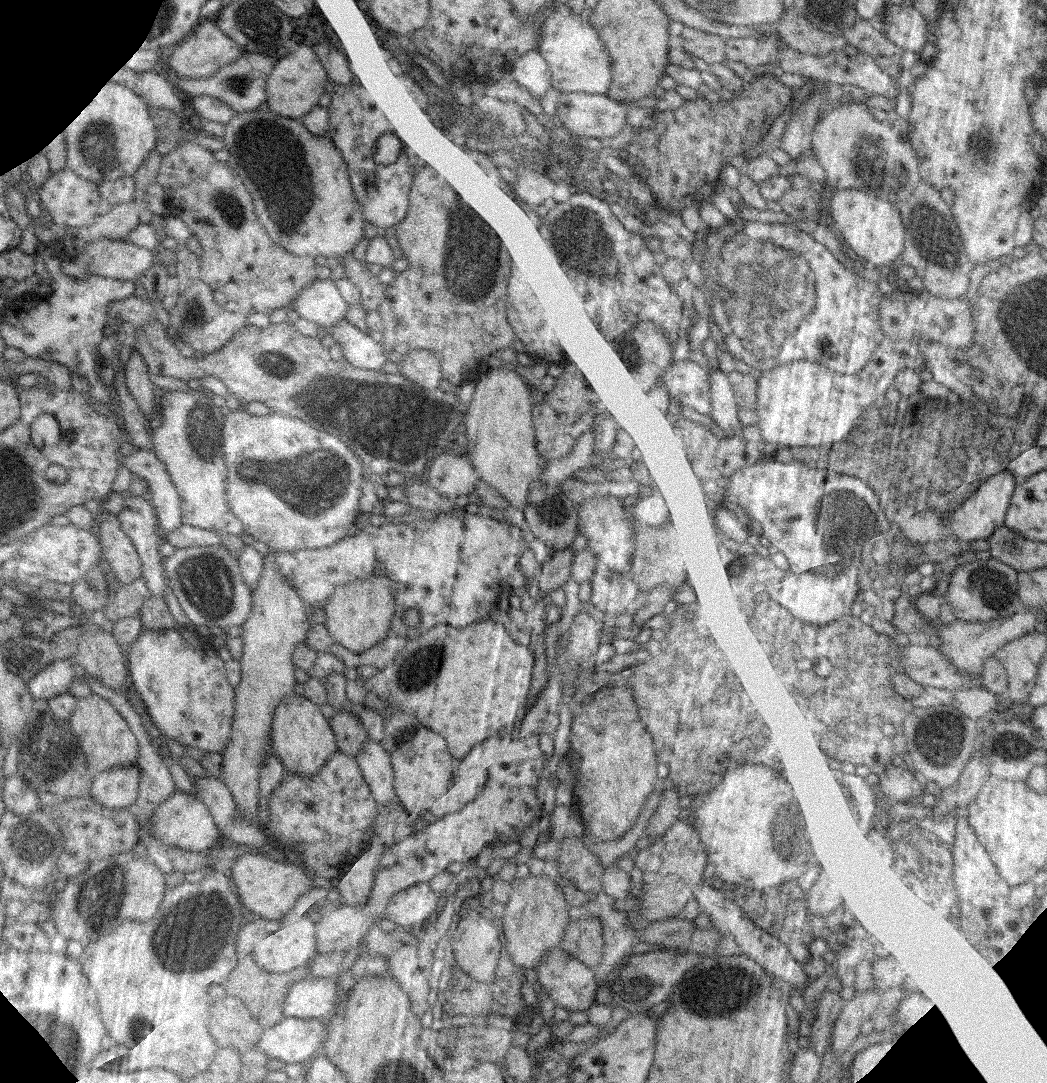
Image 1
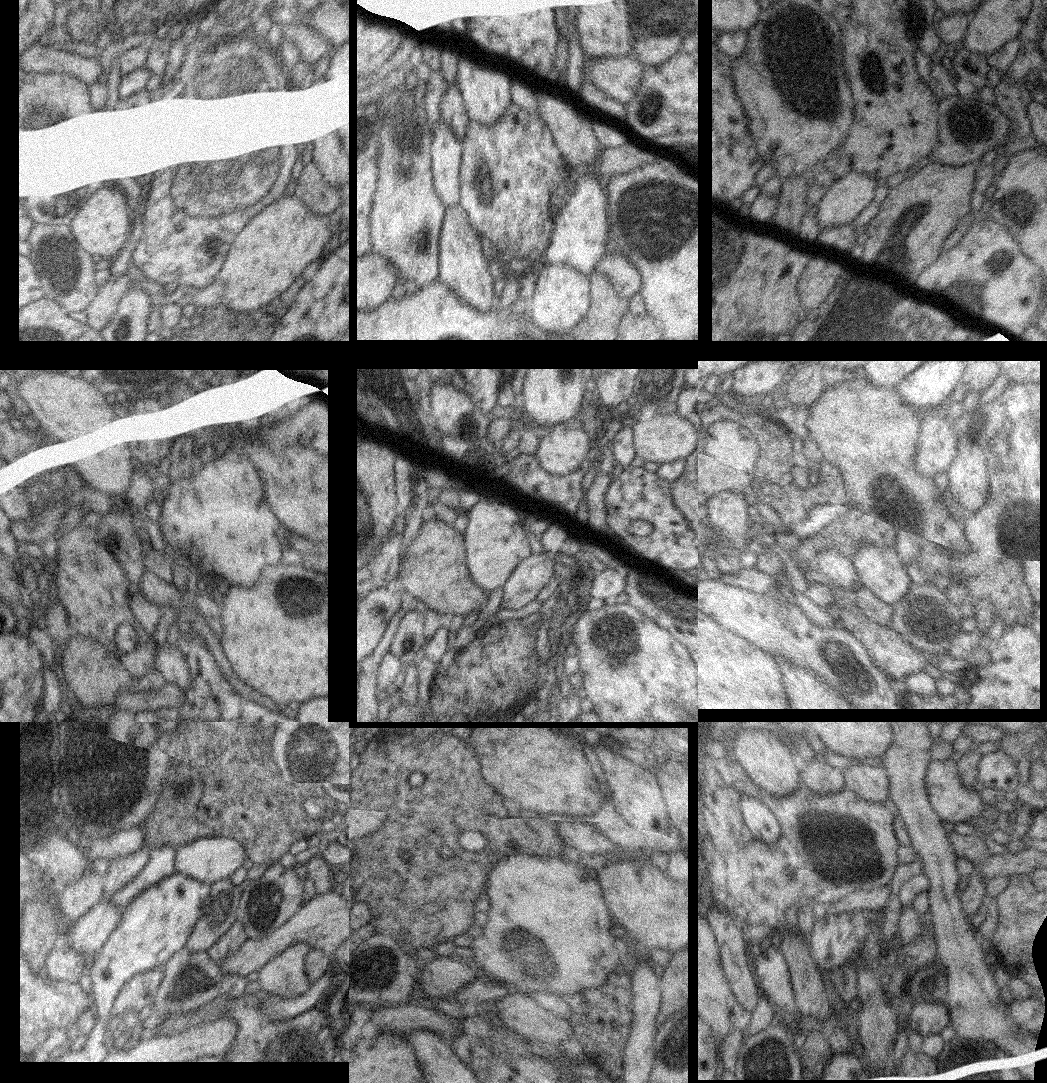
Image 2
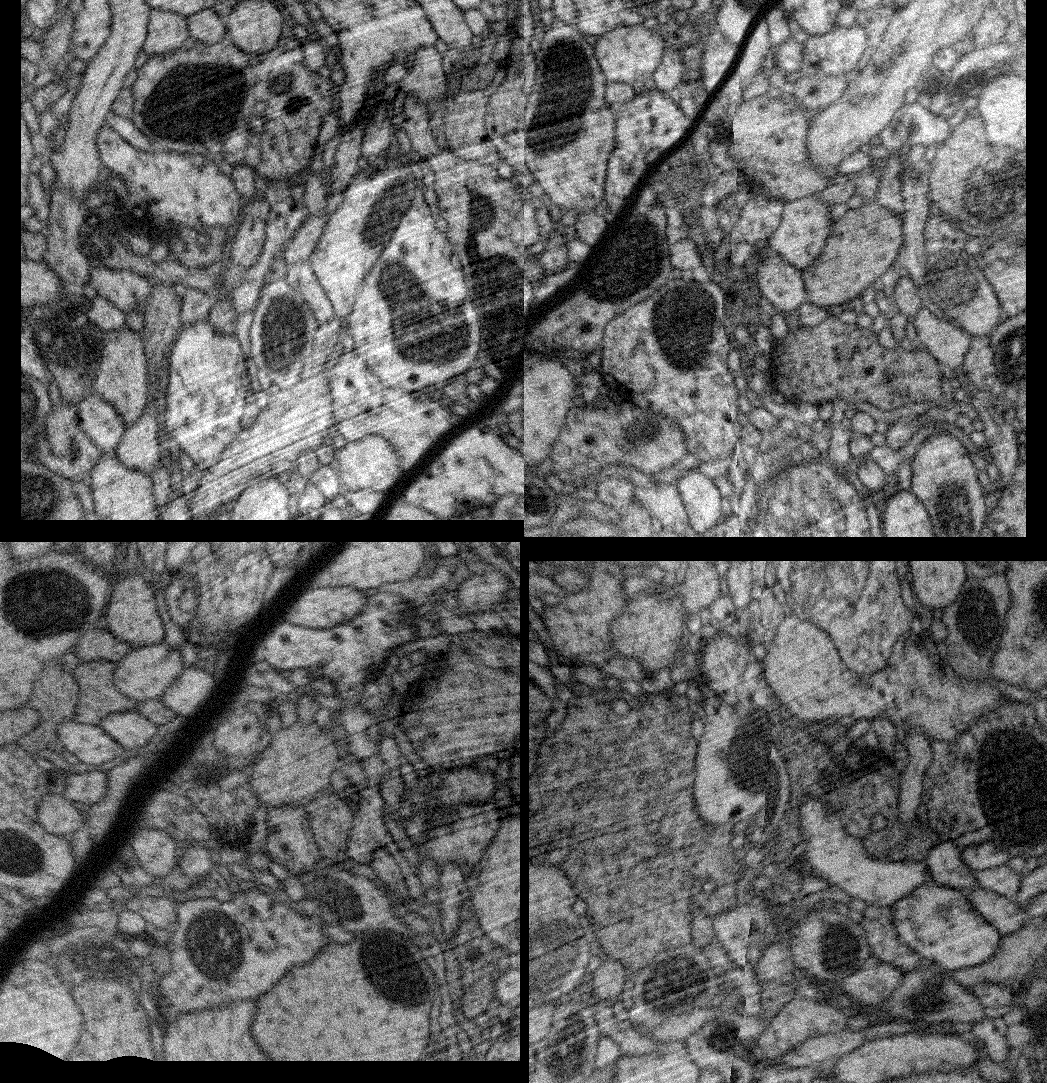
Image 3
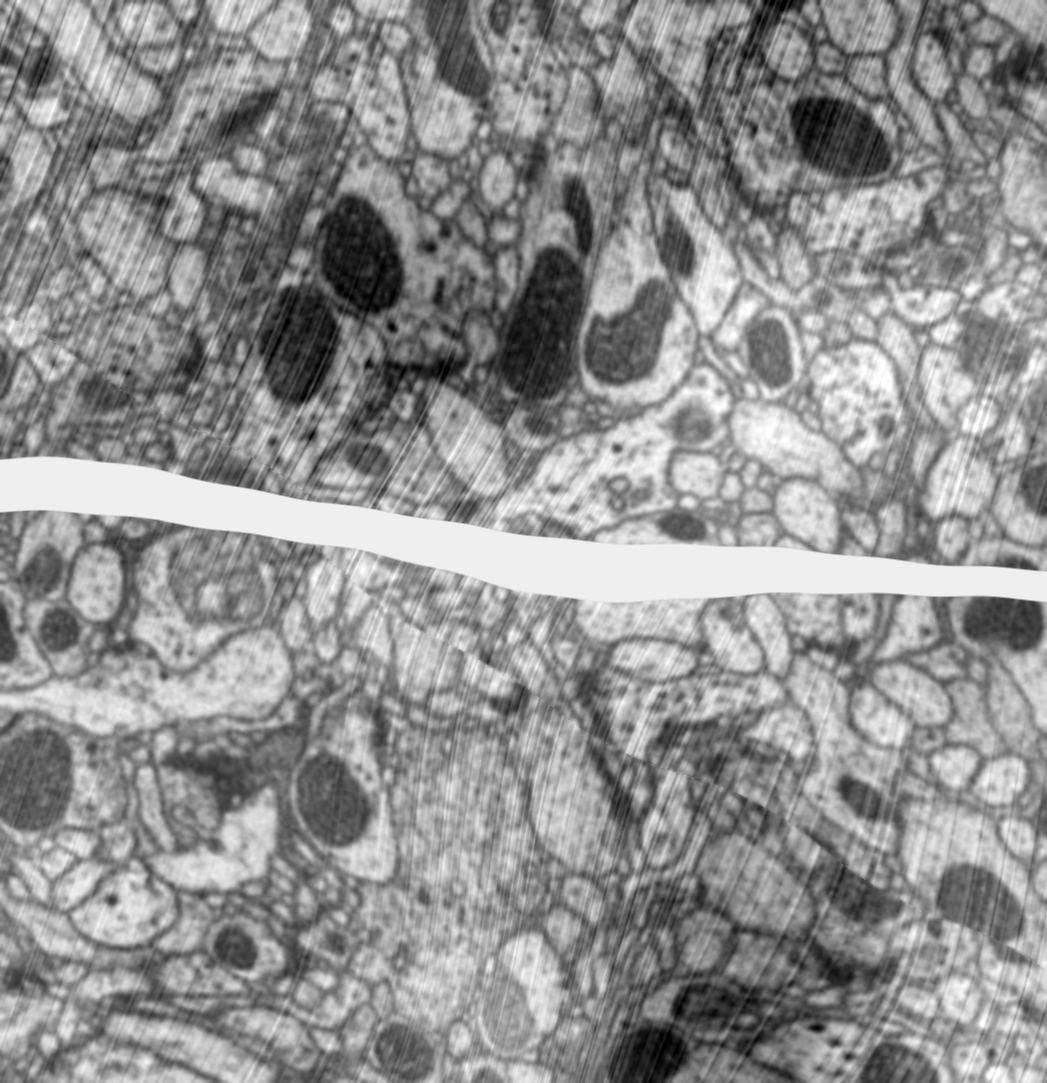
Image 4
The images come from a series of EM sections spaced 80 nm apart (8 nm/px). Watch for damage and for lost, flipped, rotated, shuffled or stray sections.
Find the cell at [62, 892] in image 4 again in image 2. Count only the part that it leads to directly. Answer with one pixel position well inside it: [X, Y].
[92, 932]

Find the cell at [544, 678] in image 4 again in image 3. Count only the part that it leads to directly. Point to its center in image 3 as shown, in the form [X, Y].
[482, 589]

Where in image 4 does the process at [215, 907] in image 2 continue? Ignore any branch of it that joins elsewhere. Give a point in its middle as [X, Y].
[195, 910]

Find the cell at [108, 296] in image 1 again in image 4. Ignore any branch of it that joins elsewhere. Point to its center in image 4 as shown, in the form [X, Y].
[673, 34]

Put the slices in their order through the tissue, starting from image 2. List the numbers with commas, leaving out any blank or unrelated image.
2, 1, 3, 4

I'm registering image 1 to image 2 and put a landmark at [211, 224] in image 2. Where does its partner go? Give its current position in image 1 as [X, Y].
[812, 324]

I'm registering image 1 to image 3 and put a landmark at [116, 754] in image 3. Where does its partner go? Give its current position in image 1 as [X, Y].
[313, 1035]

